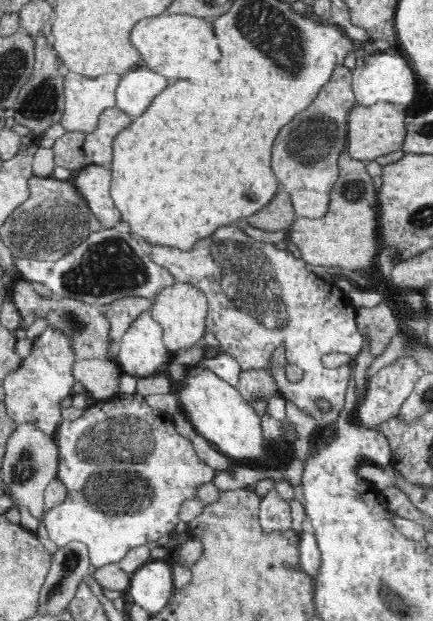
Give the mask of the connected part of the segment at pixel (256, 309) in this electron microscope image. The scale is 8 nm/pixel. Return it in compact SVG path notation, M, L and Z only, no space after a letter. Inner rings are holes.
M228 224L227 226L216 227L216 231L211 236L206 236L205 238L200 238L195 246L191 250L180 250L174 246L164 246L162 244L156 243L143 243L143 239L140 239L142 245L144 245L145 253L149 255L149 258L158 265L165 267L171 275L174 275L176 279L183 280L184 282L192 283L202 294L204 294L205 301L208 303L208 314L205 317L205 324L214 333L218 343L220 343L221 348L228 352L230 356L234 357L239 363L241 368L244 370L259 370L260 368L266 368L268 370L268 359L275 359L276 365L271 366L271 373L274 376L274 382L276 382L276 389L282 398L289 399L294 402L294 405L306 411L314 421L316 421L317 428L315 431L332 423L332 421L337 421L344 409L344 398L346 393L348 393L348 385L354 383L354 364L343 364L338 365L338 367L324 367L322 364L322 357L324 355L330 355L330 353L347 353L350 355L356 355L362 345L362 336L358 332L358 326L356 325L356 313L357 310L350 300L350 296L340 293L340 289L328 281L324 281L324 275L316 275L316 271L312 271L312 267L308 267L308 263L304 260L296 259L296 255L292 254L291 250L287 247L276 247L276 243L266 243L264 239L258 241L251 236L248 236L243 232L236 224ZM320 398L328 400L328 410L319 409L317 406L317 401Z

